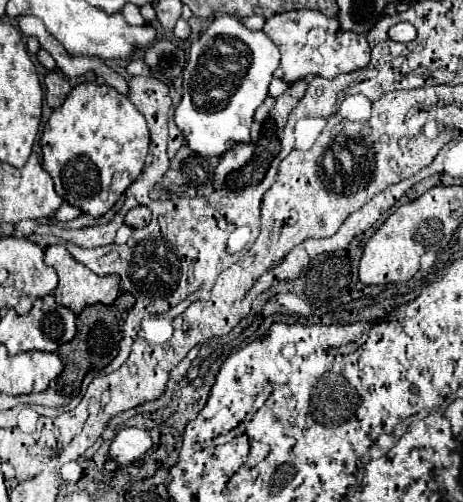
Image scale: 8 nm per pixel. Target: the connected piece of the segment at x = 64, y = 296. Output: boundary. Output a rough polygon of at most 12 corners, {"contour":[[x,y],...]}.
{"contour":[[64,245],[46,247],[46,265],[60,285],[58,305],[74,313],[112,305],[120,277],[100,277],[74,261]]}

